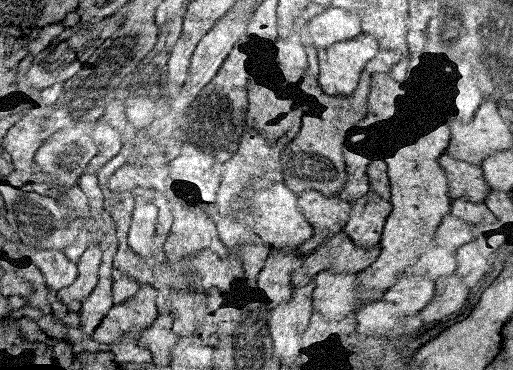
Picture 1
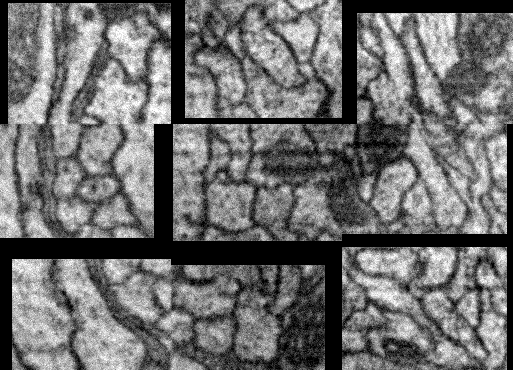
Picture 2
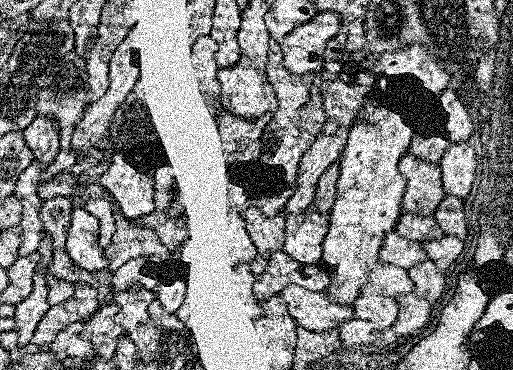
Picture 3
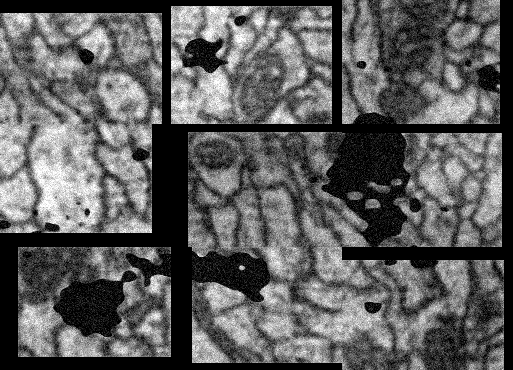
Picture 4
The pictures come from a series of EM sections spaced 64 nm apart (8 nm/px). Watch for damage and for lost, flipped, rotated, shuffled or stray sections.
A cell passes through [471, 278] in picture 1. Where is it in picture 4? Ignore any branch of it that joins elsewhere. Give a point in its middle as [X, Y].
[224, 293]

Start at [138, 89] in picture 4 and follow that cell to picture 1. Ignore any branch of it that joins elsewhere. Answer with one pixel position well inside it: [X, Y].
[62, 159]

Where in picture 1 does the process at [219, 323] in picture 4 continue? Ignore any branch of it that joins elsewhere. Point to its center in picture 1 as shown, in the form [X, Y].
[448, 298]

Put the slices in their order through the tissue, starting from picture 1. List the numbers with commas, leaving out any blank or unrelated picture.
1, 3, 2, 4

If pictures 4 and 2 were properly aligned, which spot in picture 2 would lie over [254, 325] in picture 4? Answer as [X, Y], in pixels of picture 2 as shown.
[147, 290]

